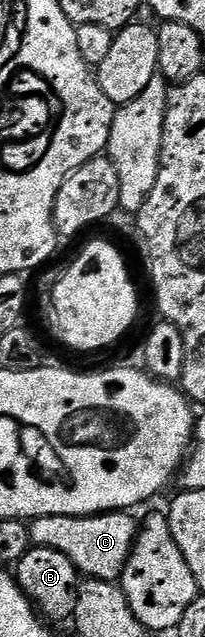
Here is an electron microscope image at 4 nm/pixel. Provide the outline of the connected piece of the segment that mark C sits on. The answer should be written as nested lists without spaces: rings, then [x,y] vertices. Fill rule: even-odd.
[[[106,511],[103,515],[50,515],[30,520],[31,541],[36,547],[57,549],[65,553],[80,576],[118,580],[123,574],[135,544],[137,519],[127,511]]]

